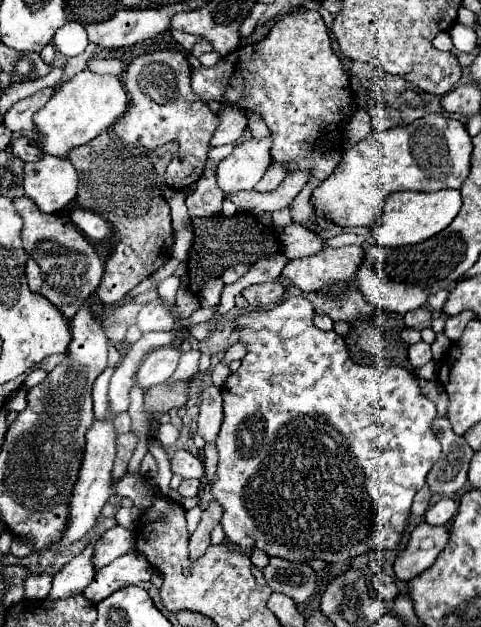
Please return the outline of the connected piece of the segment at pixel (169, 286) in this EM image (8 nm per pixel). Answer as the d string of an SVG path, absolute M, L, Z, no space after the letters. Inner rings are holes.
M170 276L168 280L162 280L162 282L158 284L158 296L160 296L164 302L168 302L170 306L174 306L178 284L180 284L180 278L178 278L178 276Z

